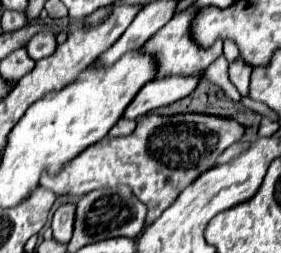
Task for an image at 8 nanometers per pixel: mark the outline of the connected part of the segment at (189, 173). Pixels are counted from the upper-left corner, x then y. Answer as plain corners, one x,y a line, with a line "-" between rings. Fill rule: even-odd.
145,115
141,121
137,121
137,129
119,139
101,139
93,147
87,147
77,159
67,163
57,175
43,173
39,179
39,185
45,189
51,189
57,196
71,195
81,197
91,193
99,187
115,187
115,185
129,185
131,191
147,205
147,223
153,223
175,199
177,195
193,183
203,171
211,169
215,165
215,159
235,141
243,137
243,127
233,119
221,119
211,115
173,115
173,117
161,117
161,115

